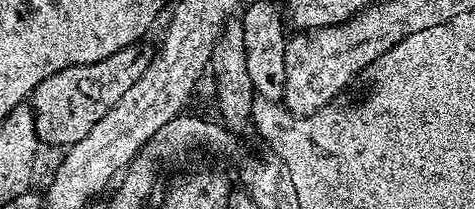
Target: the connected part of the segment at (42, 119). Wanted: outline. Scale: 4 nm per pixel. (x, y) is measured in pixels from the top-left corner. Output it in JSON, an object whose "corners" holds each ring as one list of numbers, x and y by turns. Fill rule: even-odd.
{"corners":[[138,44,125,47,97,63,85,63,65,67,57,71,57,75,49,75,29,98,30,108,35,114,35,120,39,124,39,134,44,146,63,145,70,147,75,145,141,79,141,75,151,65,151,57,139,50]]}

